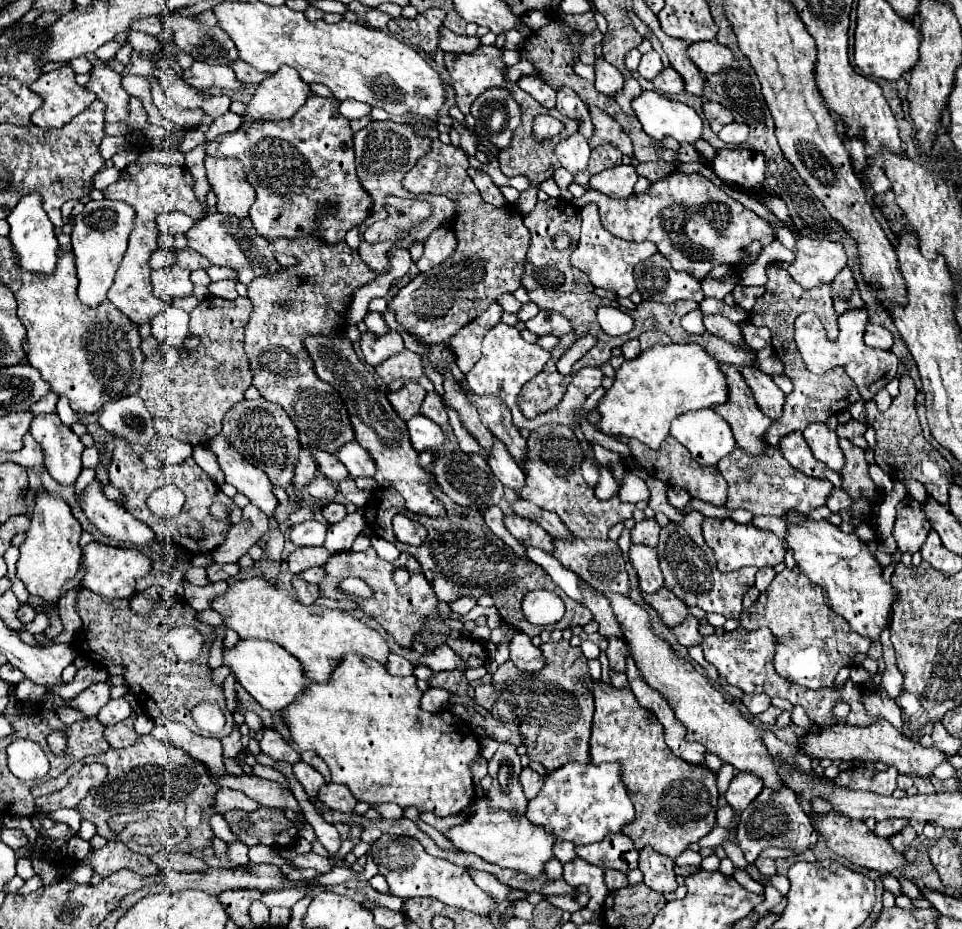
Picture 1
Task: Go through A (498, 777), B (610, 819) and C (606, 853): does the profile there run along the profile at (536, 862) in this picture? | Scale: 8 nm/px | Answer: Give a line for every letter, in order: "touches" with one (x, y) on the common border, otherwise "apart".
A: touches (502, 808)
B: touches (541, 826)
C: apart

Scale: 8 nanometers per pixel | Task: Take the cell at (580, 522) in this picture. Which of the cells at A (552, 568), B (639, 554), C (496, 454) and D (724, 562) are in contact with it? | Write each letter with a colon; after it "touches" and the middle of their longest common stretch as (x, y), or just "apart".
A: apart
B: apart
C: touches (524, 482)
D: apart

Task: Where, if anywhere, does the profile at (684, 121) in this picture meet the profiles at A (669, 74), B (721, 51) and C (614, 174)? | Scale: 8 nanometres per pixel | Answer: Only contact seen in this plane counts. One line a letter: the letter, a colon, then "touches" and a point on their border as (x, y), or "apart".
A: touches (664, 94)
B: apart
C: apart

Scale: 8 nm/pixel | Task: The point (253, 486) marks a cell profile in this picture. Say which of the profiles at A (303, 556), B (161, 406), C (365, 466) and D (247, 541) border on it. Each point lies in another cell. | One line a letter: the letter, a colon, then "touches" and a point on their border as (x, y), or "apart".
A: apart
B: touches (213, 437)
C: apart
D: touches (260, 509)

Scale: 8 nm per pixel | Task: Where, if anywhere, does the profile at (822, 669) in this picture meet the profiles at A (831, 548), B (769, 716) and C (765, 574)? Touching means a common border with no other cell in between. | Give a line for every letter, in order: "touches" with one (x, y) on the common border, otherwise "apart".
A: touches (831, 607)
B: apart
C: touches (769, 583)

